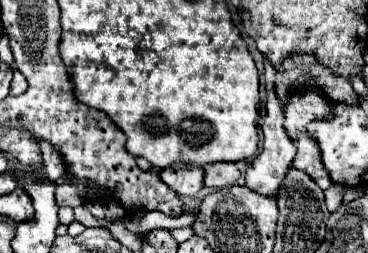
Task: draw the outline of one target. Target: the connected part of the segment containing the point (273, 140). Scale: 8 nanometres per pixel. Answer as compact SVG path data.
M265 58L265 80L267 80L267 116L261 124L263 130L263 150L259 156L255 156L255 160L249 164L245 180L247 186L263 196L277 196L277 188L281 188L281 180L285 178L285 168L289 168L289 164L293 162L293 156L297 152L297 148L293 146L293 140L289 138L285 126L283 126L283 112L281 112L281 104L279 104L279 96L275 92L275 66Z

